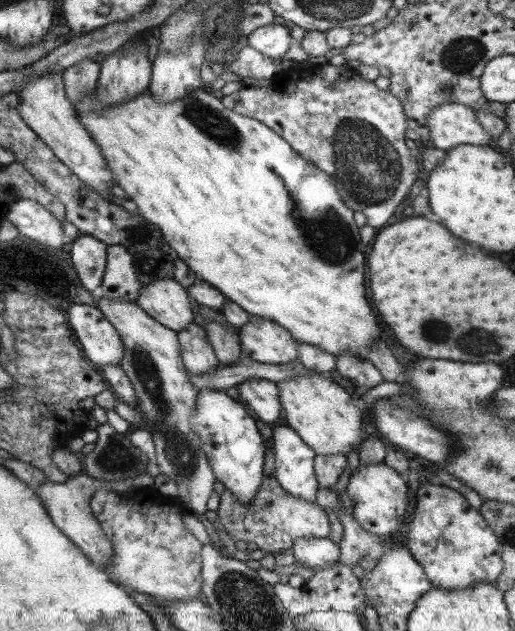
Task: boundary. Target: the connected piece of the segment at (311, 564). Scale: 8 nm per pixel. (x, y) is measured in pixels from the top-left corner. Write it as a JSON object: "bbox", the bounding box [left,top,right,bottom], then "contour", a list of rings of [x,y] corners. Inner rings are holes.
{"bbox":[290,538,340,571],"contour":[[[299,538],[290,552],[297,564],[316,571],[332,568],[340,560],[339,543],[326,538]]]}

